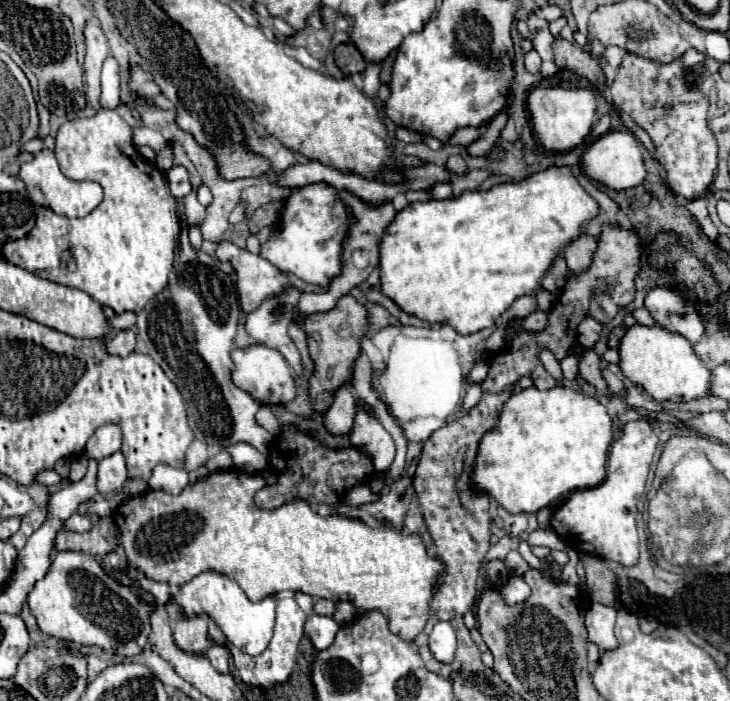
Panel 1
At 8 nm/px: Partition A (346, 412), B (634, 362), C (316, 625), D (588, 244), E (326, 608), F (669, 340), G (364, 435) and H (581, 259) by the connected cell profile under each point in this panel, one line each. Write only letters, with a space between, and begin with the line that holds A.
A
B F
C
D H
E
G

